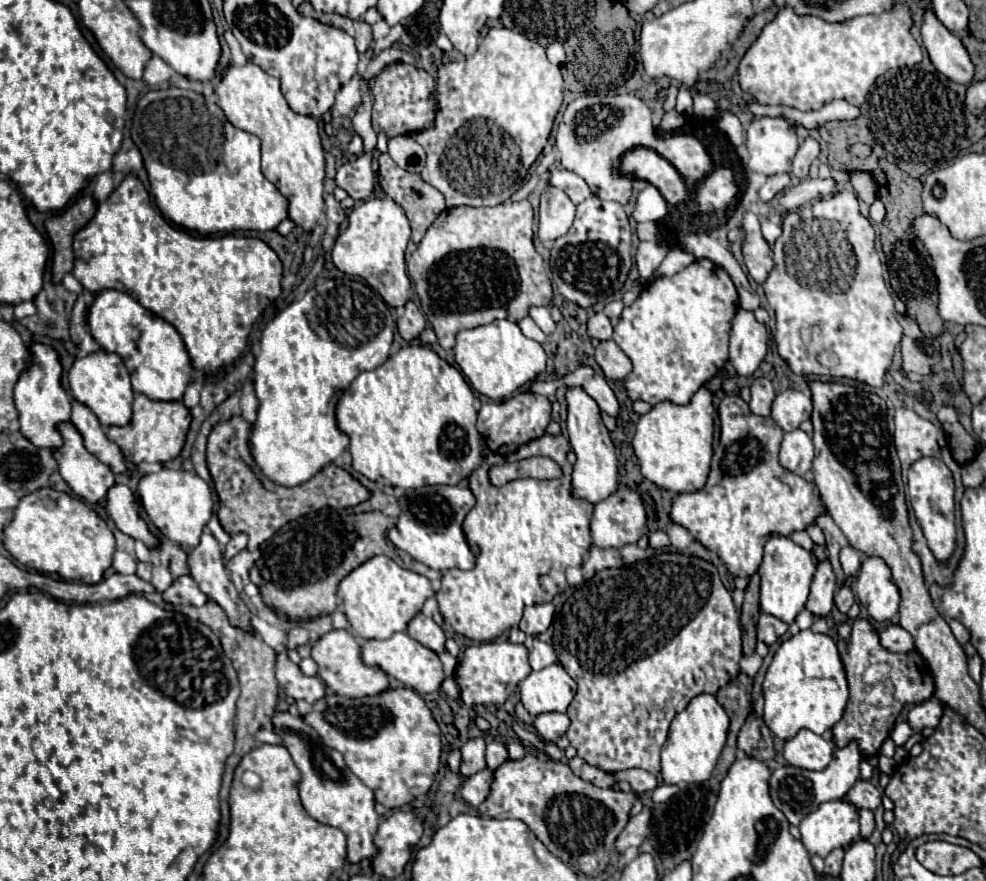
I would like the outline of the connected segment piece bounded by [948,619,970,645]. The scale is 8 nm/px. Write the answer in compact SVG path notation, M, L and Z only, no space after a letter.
M950 619L950 621L948 621L948 625L950 625L950 629L952 629L954 637L960 641L960 645L964 645L964 643L968 643L968 641L970 641L970 633L968 633L968 629L966 629L960 621Z

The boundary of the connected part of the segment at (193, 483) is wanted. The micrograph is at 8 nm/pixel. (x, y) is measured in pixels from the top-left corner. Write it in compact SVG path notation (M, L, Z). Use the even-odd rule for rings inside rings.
M162 467L156 473L144 475L138 483L140 503L150 517L150 521L174 543L196 547L202 535L202 527L212 517L212 491L208 483L196 473L188 473L184 469L166 469Z

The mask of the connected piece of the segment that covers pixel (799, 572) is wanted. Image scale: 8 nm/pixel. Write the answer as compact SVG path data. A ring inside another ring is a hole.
M770 537L764 545L764 561L760 565L760 609L768 615L778 617L784 623L792 623L806 605L814 573L816 563L806 549L798 547L788 537Z

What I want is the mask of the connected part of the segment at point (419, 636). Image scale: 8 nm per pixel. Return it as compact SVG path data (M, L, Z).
M418 613L410 623L408 623L408 635L416 641L420 641L424 647L442 653L446 647L446 635L438 623L434 623L432 617L426 617L424 613Z

